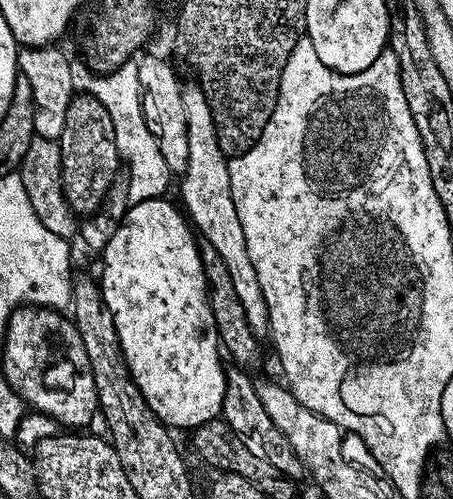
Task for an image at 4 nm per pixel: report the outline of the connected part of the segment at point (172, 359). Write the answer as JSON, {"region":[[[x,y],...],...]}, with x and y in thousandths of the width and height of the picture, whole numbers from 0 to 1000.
{"region":[[[362,395],[285,411],[265,453],[227,499],[230,549],[216,555],[216,569],[234,615],[252,631],[252,655],[296,768],[313,784],[331,824],[382,862],[428,864],[488,834],[499,731],[486,725],[490,693],[459,613],[459,569],[442,525],[442,491],[417,437],[391,419]]]}

